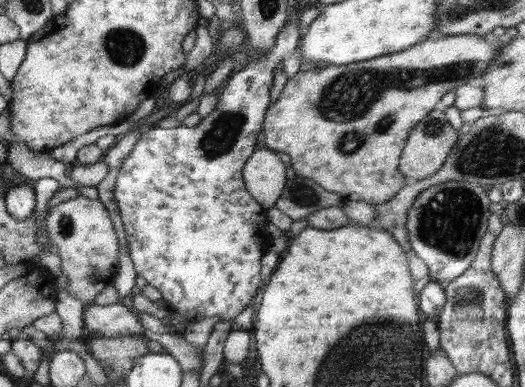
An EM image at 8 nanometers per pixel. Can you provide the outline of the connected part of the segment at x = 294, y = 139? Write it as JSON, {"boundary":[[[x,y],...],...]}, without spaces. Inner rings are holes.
{"boundary":[[[478,34],[441,36],[436,39],[426,38],[401,52],[366,61],[300,70],[288,77],[279,97],[266,110],[260,145],[276,153],[290,155],[291,167],[296,176],[314,180],[326,191],[349,201],[362,201],[372,206],[385,203],[406,184],[406,178],[399,171],[399,160],[411,131],[430,111],[438,107],[437,103],[446,92],[460,85],[477,82],[488,69],[490,61],[494,61],[502,51],[502,47],[504,44],[490,42],[486,36]]]}

